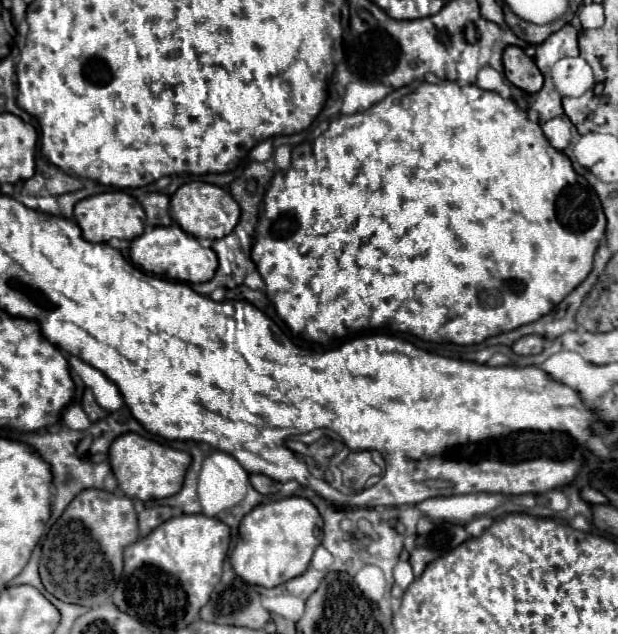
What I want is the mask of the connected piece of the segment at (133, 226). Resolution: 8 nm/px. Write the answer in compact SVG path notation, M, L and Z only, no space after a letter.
M115 190L115 192L103 192L89 198L83 198L75 204L75 222L81 228L83 238L89 242L109 242L113 238L117 240L133 240L143 234L145 226L145 212L143 206L129 194Z

